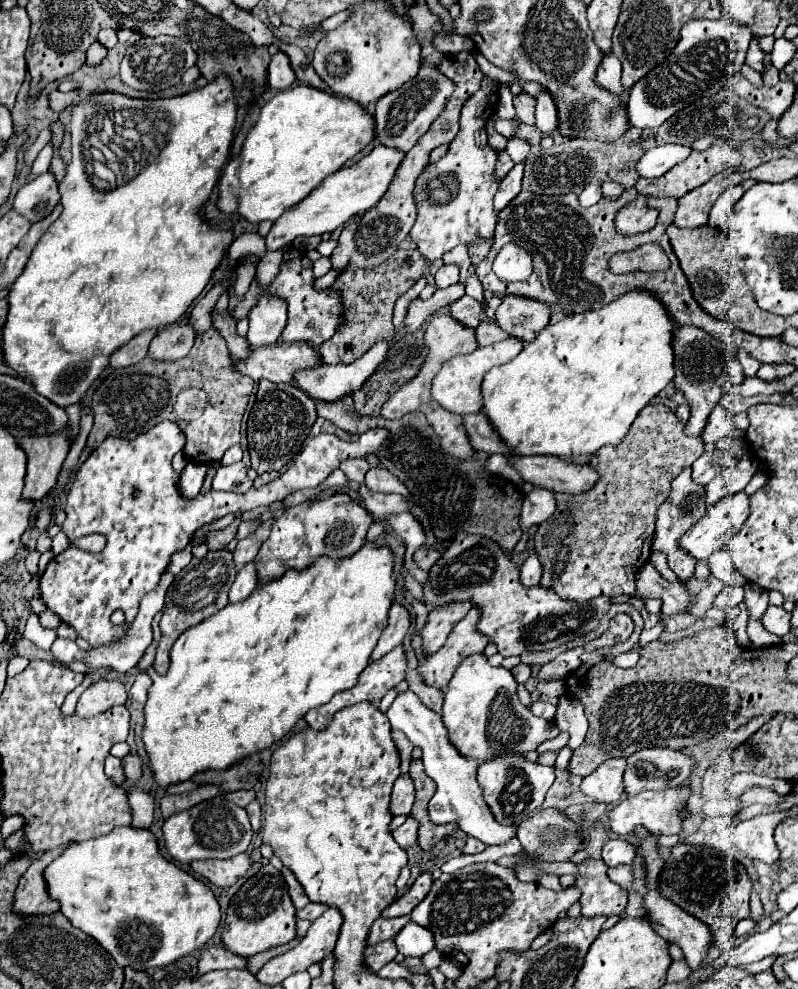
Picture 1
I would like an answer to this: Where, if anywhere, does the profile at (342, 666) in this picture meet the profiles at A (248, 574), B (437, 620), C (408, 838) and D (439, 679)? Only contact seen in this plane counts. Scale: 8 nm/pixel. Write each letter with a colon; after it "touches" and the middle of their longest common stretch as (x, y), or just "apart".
A: touches (245, 598)
B: apart
C: apart
D: apart

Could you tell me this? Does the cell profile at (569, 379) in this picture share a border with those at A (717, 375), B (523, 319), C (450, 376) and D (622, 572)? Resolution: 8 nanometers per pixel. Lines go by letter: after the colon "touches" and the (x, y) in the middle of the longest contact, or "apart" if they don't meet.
A: touches (673, 353)
B: touches (536, 335)
C: touches (489, 370)
D: touches (625, 434)

